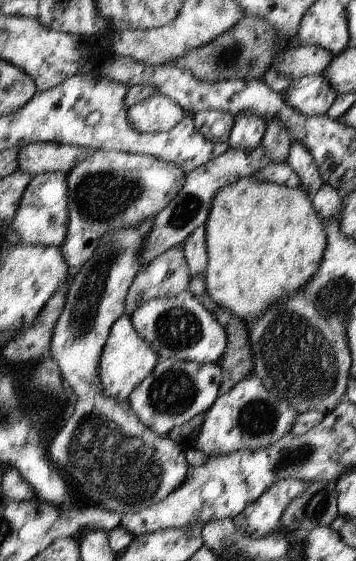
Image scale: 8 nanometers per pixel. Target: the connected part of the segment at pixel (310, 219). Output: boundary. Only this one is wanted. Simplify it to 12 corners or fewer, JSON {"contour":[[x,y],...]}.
{"contour":[[252,176],[205,221],[207,294],[250,324],[306,289],[326,233]]}

